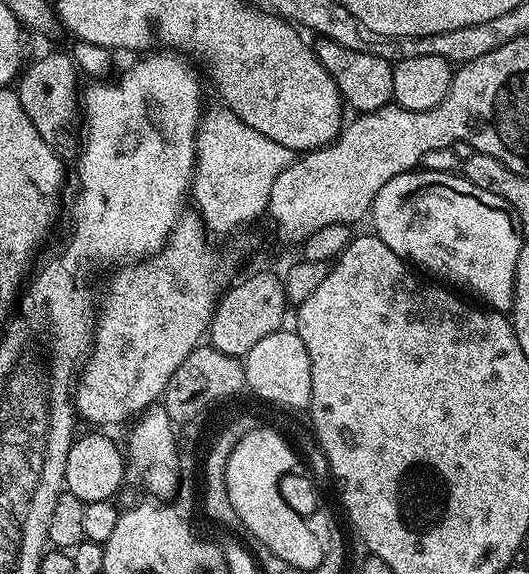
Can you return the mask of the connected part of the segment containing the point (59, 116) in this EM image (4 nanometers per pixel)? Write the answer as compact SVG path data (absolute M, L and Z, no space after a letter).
M54 51L51 55L42 55L35 63L25 64L24 70L17 76L16 90L20 97L20 105L24 105L24 113L28 113L28 121L36 125L36 133L48 141L53 148L66 139L66 130L70 122L80 111L80 91L78 87L80 71L69 54Z

